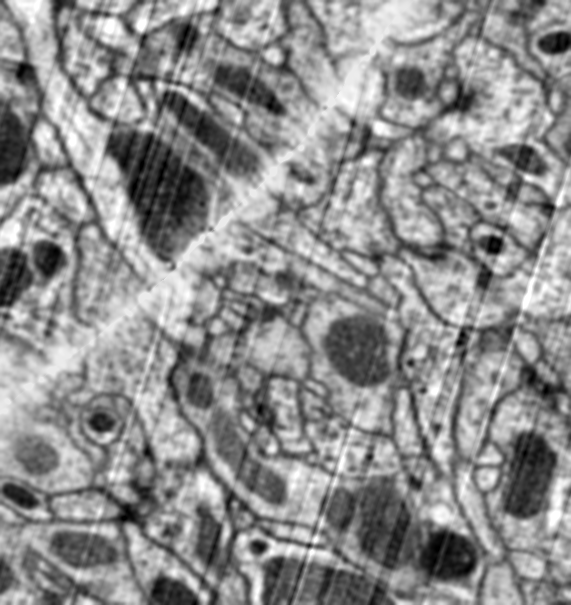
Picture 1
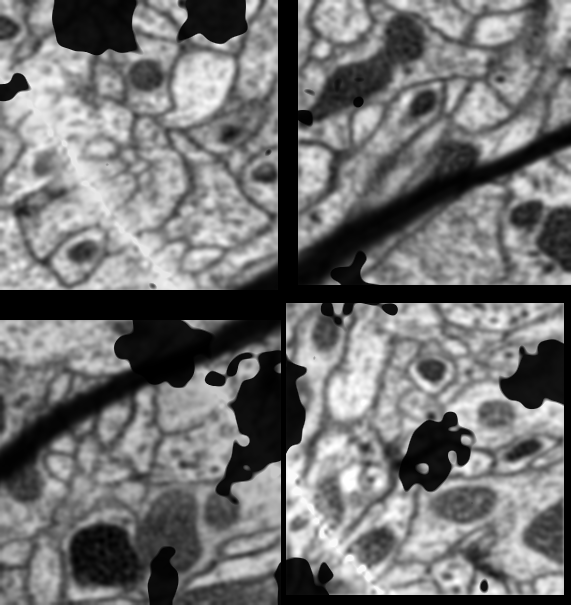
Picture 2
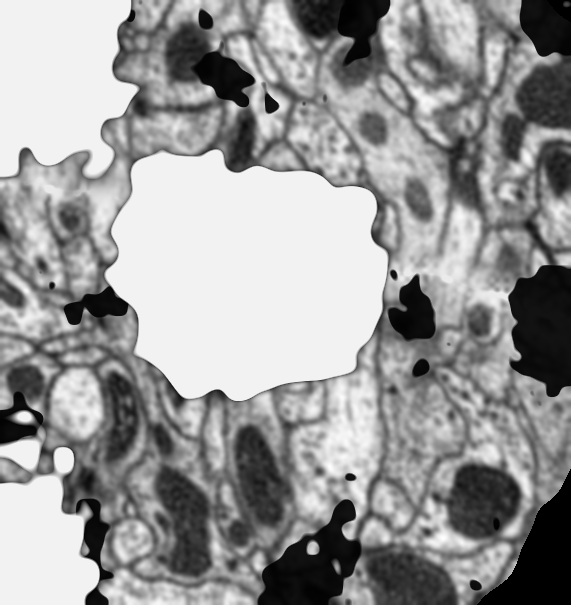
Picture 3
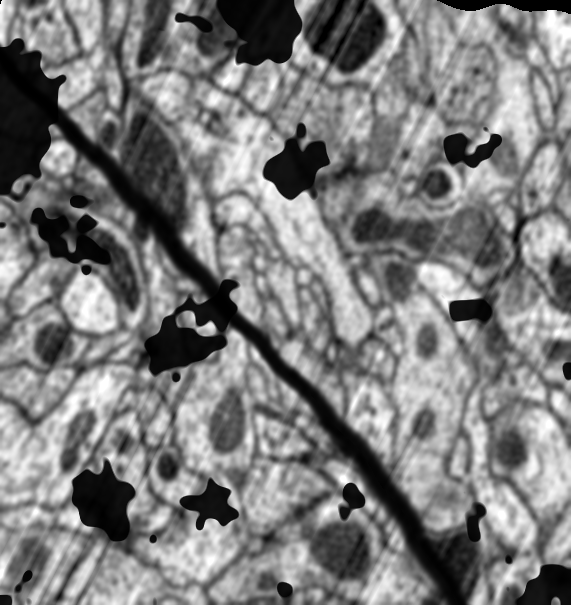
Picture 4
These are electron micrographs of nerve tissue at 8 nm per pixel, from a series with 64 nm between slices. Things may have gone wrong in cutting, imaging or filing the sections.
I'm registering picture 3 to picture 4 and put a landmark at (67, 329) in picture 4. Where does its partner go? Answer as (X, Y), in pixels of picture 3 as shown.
(44, 386)

